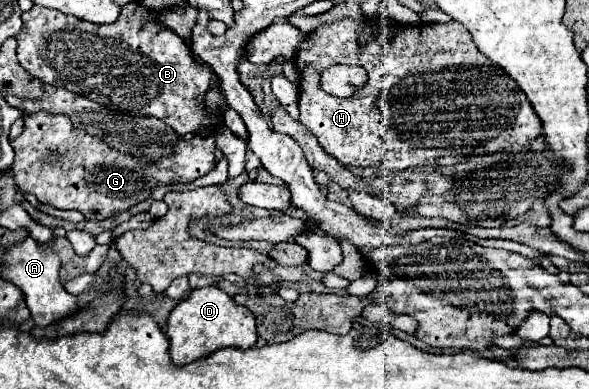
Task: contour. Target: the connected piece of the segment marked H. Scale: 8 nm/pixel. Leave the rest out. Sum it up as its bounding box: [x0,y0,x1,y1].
[295,18,541,170]

